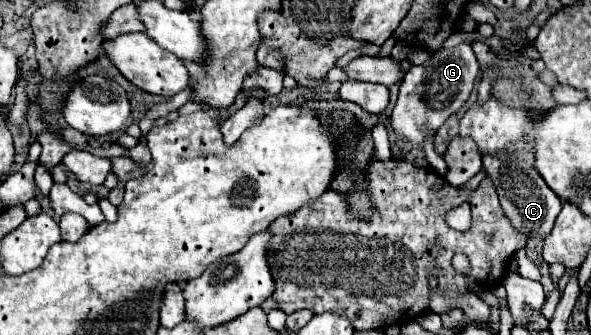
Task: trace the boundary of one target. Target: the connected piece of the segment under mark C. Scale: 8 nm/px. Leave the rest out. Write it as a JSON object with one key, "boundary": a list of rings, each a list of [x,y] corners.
{"boundary":[[[510,148],[502,156],[482,156],[486,176],[494,182],[504,214],[510,218],[512,226],[526,238],[546,240],[554,228],[554,220],[562,208],[562,200],[546,186],[546,182],[534,172],[532,156],[528,148]]]}

